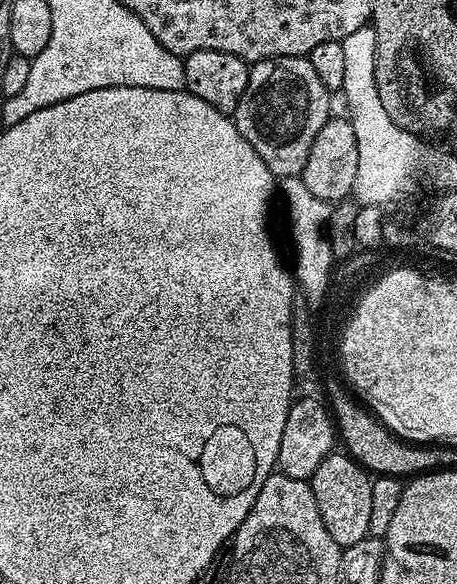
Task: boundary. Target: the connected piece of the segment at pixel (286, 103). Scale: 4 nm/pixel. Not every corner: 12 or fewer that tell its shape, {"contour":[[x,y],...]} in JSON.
{"contour":[[309,58],[250,67],[233,121],[279,180],[301,176],[331,92]]}

